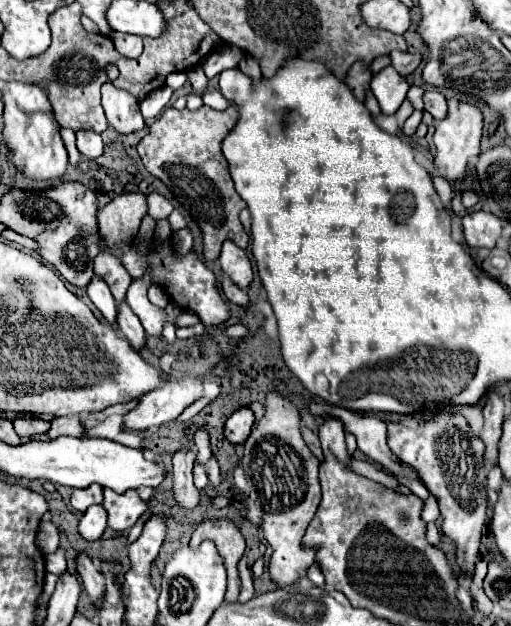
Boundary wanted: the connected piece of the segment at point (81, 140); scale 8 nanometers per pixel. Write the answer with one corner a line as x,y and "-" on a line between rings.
78,130
76,138
78,138
76,140
78,150
86,158
98,158
102,154
102,138
100,138
100,134
96,134
92,130

